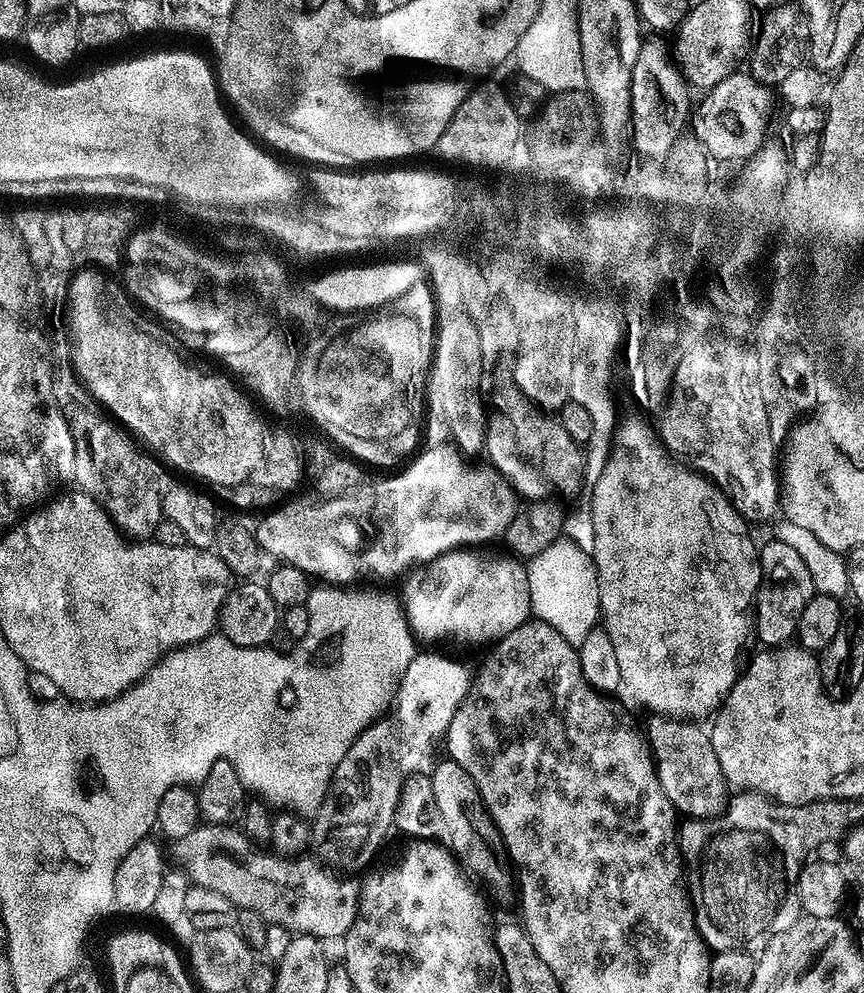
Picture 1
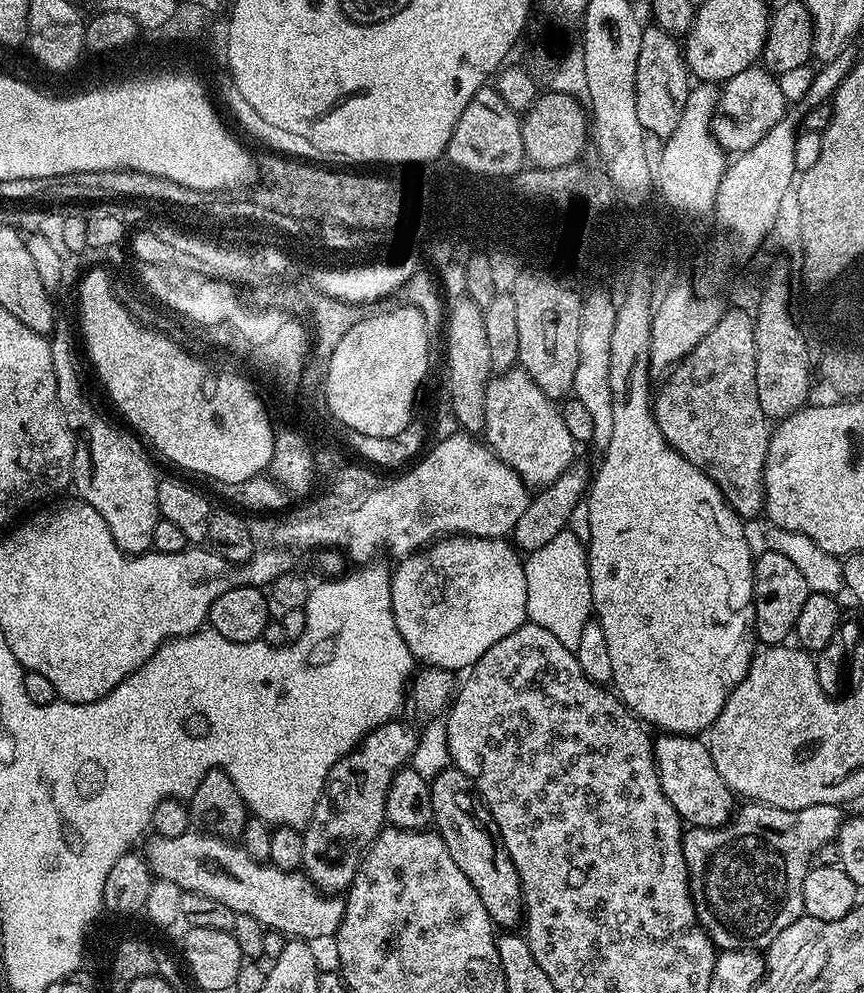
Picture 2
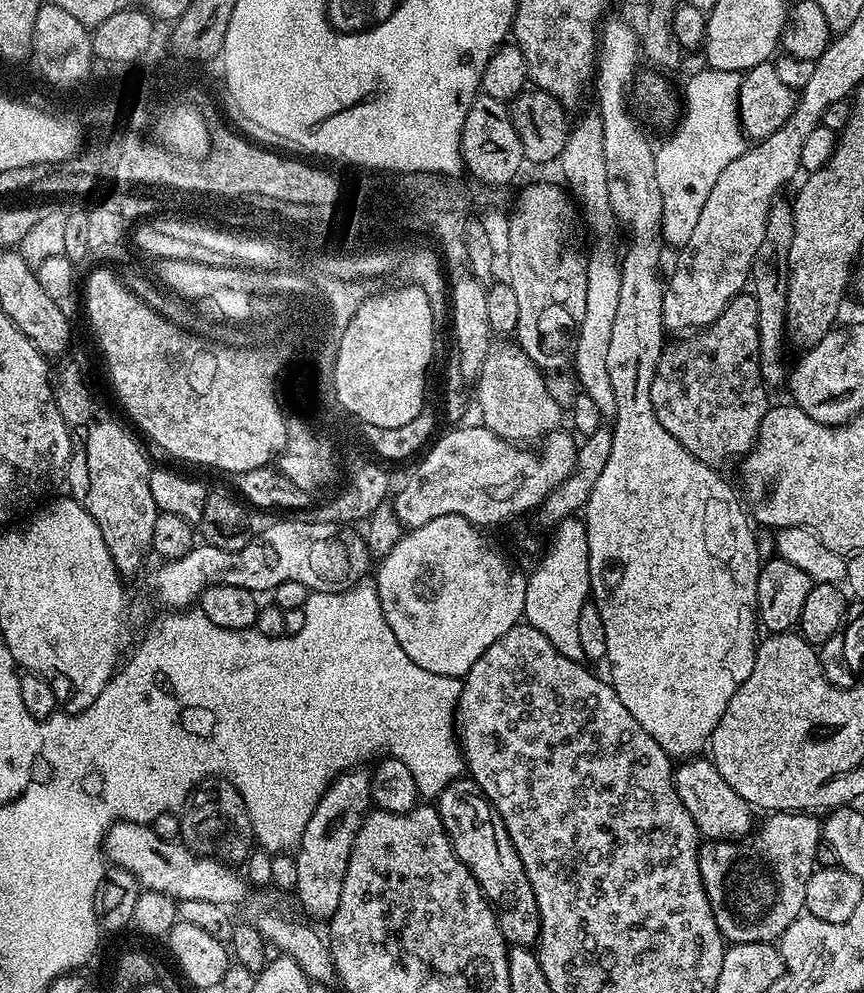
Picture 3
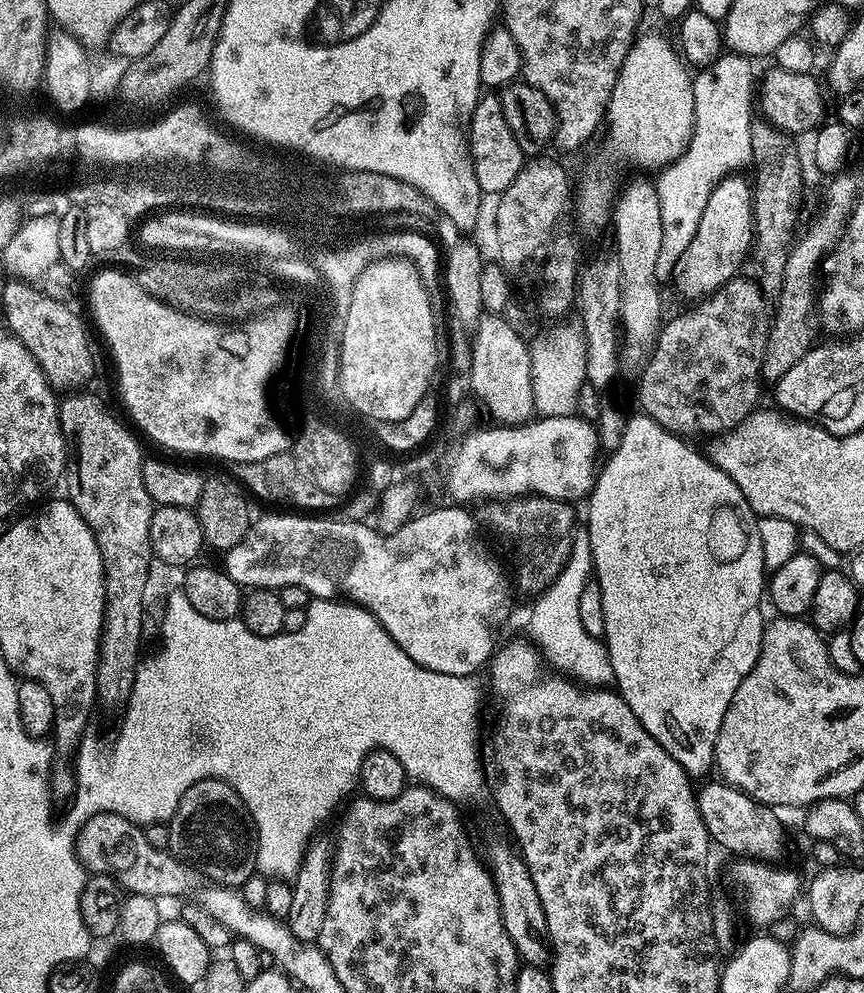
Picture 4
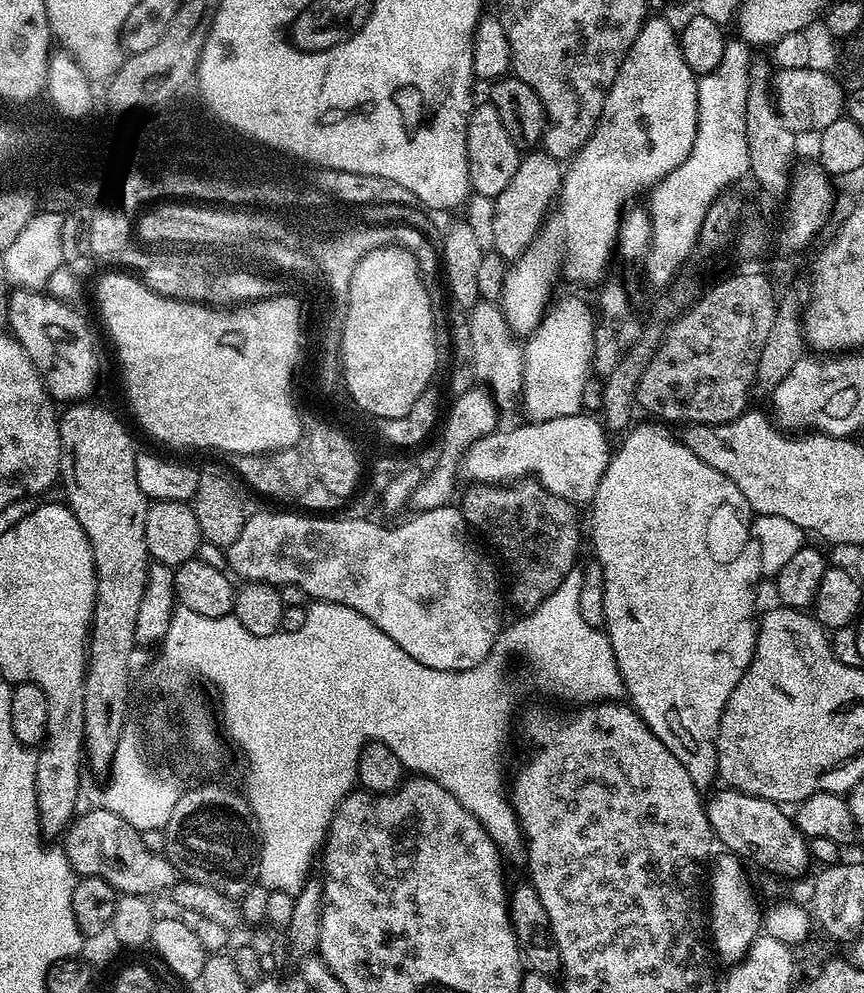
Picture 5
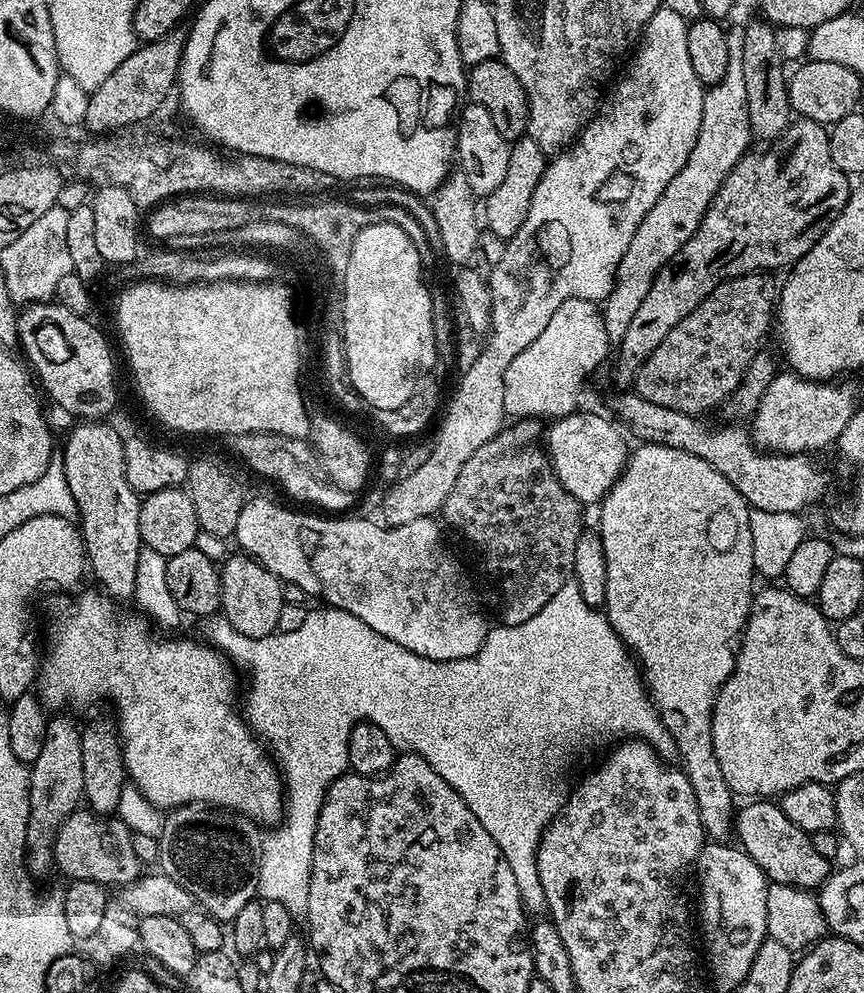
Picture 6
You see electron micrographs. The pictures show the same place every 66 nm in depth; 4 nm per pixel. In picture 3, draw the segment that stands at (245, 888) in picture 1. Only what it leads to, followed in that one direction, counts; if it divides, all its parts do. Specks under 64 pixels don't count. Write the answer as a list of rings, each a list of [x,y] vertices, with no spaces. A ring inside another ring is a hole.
[[[129,820],[113,824],[104,835],[102,851],[109,865],[125,868],[134,874],[141,889],[161,892],[177,902],[199,898],[233,906],[242,903],[250,891],[248,880],[235,867],[223,864],[212,856],[199,855],[191,848],[185,848],[183,843],[158,838],[158,834],[154,834],[147,824],[135,824]]]

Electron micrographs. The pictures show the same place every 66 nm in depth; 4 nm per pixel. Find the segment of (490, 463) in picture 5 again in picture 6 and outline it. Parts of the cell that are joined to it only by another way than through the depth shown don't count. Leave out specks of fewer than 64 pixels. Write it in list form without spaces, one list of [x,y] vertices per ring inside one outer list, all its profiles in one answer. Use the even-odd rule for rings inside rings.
[[[584,410],[557,419],[552,426],[546,432],[546,451],[564,489],[584,506],[603,501],[628,462],[630,448],[624,445],[625,433],[619,428],[620,433],[606,417]]]

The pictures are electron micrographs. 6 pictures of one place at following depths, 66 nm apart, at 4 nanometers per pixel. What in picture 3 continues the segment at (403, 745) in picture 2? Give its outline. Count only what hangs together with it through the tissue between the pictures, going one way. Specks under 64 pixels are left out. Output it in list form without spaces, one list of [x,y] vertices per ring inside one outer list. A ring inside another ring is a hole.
[[[364,766],[341,772],[322,794],[294,852],[298,870],[294,896],[300,899],[300,908],[306,915],[327,922],[338,910],[354,838],[372,807],[372,777]]]

